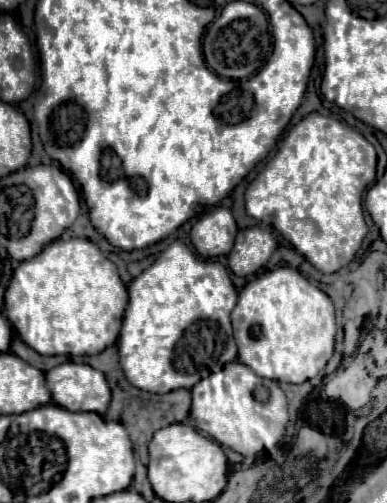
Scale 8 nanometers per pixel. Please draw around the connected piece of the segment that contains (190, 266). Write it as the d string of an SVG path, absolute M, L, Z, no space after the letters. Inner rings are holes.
M173 241L155 259L155 263L139 277L135 277L129 285L129 305L125 309L125 319L117 341L119 361L129 383L149 393L169 393L181 387L191 389L201 379L199 367L195 363L195 355L199 355L201 351L213 351L213 371L219 371L225 361L233 359L233 353L237 359L237 347L235 341L231 341L233 331L229 319L235 303L237 291L229 279L227 269L217 261L205 261L197 257L181 241ZM207 339L217 339L217 351L215 345L207 343Z

